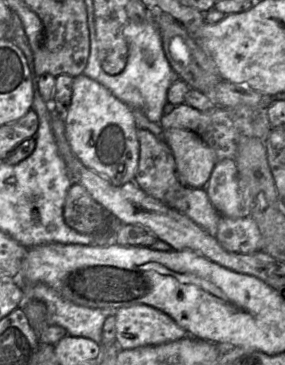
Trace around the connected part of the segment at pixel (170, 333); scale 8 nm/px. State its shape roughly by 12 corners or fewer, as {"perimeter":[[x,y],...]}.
{"perimeter":[[149,305],[118,308],[121,349],[188,335]]}

